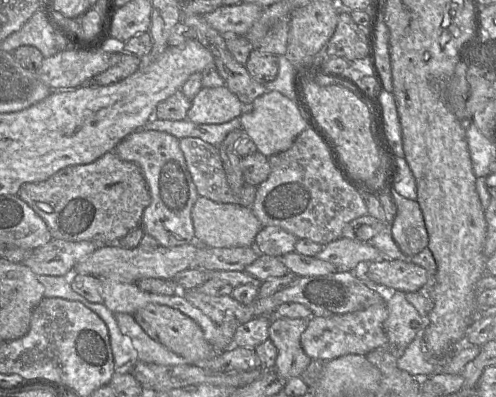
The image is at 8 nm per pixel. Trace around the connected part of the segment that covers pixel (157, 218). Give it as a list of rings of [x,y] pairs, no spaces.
[[[141,129],[123,139],[116,146],[115,153],[122,160],[136,163],[146,179],[151,194],[151,203],[144,210],[140,225],[144,232],[154,237],[163,247],[175,247],[195,242],[191,212],[200,195],[187,168],[179,139],[166,132]]]

